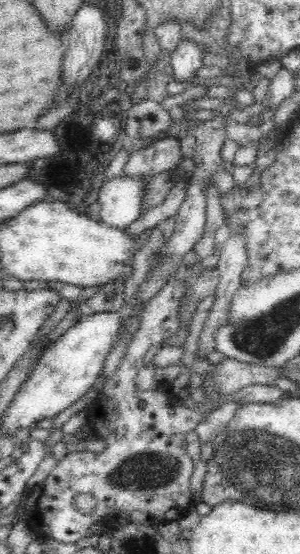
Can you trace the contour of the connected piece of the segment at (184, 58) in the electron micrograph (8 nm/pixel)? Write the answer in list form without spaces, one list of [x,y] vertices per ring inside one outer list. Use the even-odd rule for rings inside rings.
[[[181,37],[177,47],[170,52],[173,79],[184,83],[187,87],[197,85],[193,75],[203,66],[201,53],[202,49],[194,39],[182,39]]]

